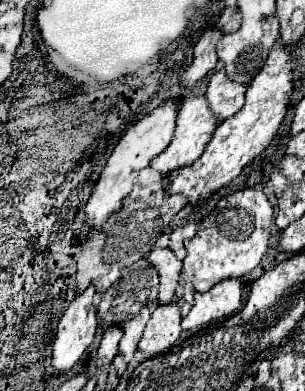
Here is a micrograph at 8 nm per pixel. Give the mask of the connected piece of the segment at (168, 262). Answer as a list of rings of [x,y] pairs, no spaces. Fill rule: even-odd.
[[[156,249],[148,253],[148,261],[156,267],[160,275],[160,285],[158,285],[158,299],[162,305],[172,303],[176,285],[178,285],[178,275],[182,271],[182,261],[174,257],[170,249]]]

